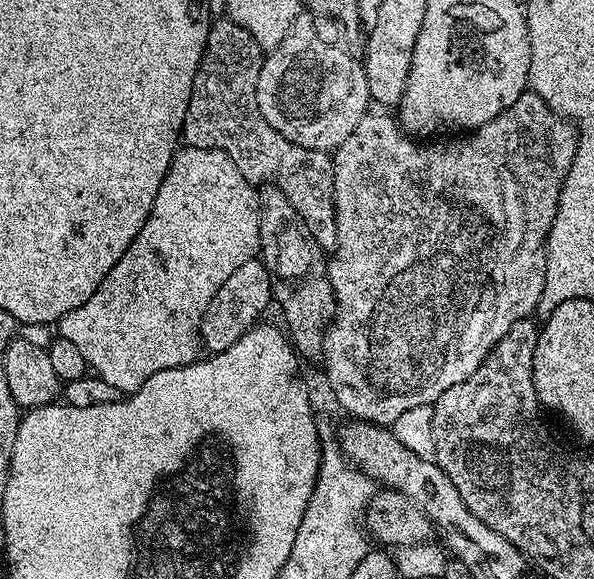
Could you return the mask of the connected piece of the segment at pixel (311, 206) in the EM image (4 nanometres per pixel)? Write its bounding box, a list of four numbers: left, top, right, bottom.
[184,19,337,251]

